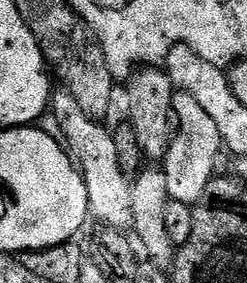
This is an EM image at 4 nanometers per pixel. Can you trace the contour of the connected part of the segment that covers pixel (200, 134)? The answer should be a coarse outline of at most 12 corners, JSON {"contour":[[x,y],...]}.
{"contour":[[174,92],[178,128],[162,168],[169,198],[193,206],[222,142],[192,96]]}

